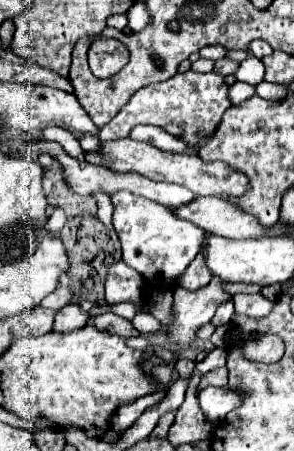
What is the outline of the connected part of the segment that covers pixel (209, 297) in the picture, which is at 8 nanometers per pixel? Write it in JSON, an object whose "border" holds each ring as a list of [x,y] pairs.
{"border":[[[212,278],[208,286],[200,290],[174,288],[174,324],[168,326],[166,334],[178,344],[188,344],[196,338],[196,330],[210,322],[216,312],[216,304],[228,302],[232,296],[224,290],[222,278]]]}

